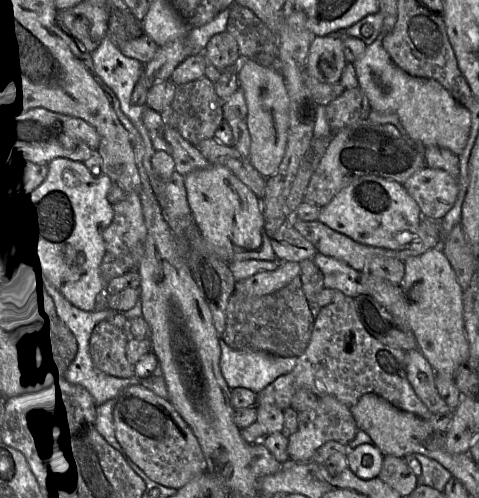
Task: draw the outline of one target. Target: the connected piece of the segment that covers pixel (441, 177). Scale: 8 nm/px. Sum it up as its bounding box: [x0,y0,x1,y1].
[403,167,458,220]

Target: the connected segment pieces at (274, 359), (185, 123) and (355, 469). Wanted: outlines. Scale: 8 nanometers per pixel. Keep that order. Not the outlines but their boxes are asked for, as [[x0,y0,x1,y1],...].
[[220,337,296,393],[172,76,224,144],[346,443,383,480]]

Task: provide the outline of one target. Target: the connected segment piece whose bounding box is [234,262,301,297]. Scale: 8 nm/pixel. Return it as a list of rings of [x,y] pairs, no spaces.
[[[284,262],[273,271],[259,272],[245,280],[236,282],[235,292],[247,297],[260,297],[274,293],[292,280],[300,277],[301,262]]]

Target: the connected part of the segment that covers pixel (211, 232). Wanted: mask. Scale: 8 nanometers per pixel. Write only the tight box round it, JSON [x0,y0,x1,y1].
[185,165,277,263]

